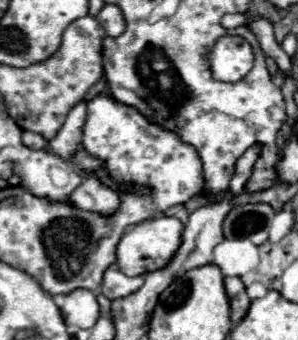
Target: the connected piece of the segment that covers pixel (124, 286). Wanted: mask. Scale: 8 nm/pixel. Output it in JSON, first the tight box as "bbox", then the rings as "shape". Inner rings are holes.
{"bbox":[100,268,144,300],"shape":[[[108,268],[108,270],[104,272],[104,280],[102,280],[100,290],[102,290],[102,294],[104,294],[106,298],[116,300],[116,298],[124,298],[124,296],[136,292],[142,284],[144,284],[144,276],[134,276],[134,278],[130,278],[130,276],[126,276],[126,274],[122,274],[120,270]]]}

